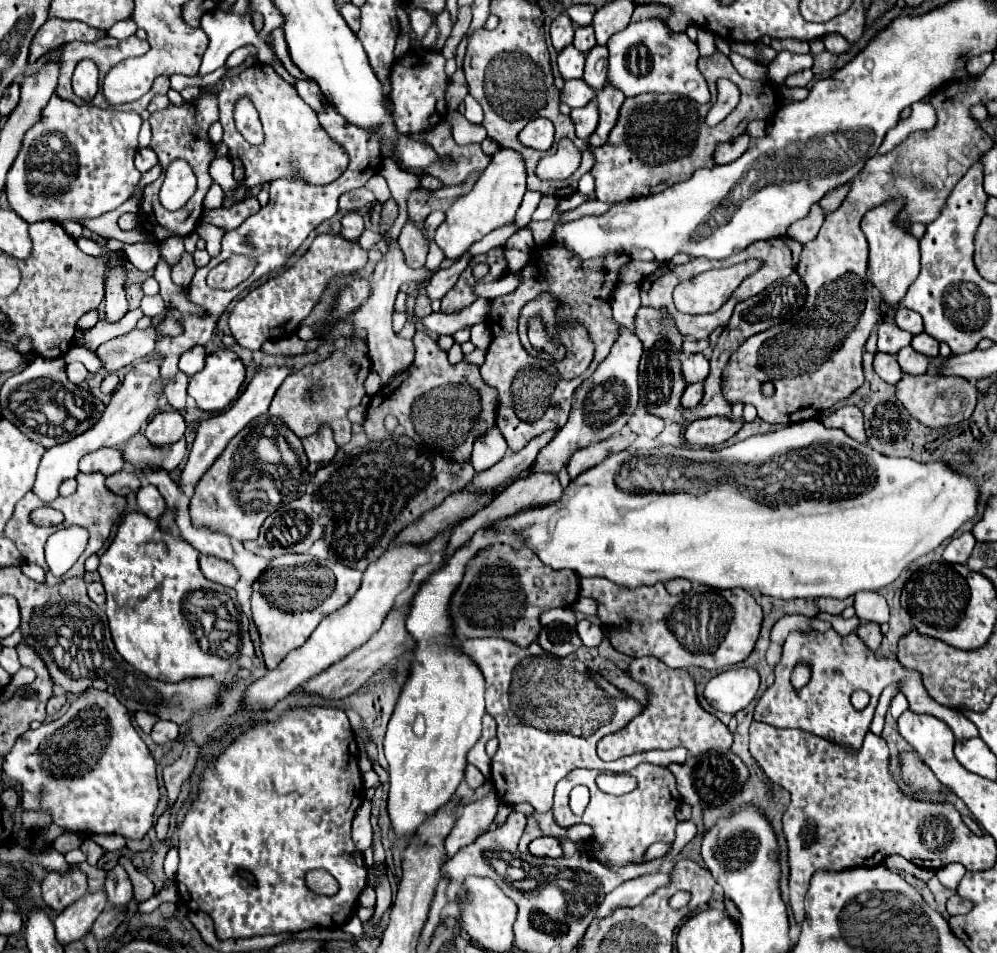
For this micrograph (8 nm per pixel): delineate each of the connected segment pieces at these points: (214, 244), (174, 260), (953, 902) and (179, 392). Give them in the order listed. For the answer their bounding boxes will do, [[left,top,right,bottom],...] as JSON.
[[197,222,225,256],[160,236,185,268],[947,896,973,916],[165,372,189,410]]

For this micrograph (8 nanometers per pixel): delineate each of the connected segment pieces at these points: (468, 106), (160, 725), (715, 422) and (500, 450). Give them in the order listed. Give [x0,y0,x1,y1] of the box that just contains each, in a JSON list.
[[464,96,483,124],[151,720,179,744],[685,416,743,446],[471,426,507,472]]

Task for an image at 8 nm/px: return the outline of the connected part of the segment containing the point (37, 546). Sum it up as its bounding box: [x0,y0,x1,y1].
[3,492,57,570]

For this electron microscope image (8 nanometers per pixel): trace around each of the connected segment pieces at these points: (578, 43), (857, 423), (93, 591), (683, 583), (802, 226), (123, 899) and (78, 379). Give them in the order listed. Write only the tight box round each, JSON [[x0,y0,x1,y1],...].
[[573,26,595,54],[829,406,867,442],[87,582,105,606],[665,578,691,596],[787,204,825,244],[105,864,133,906],[67,362,89,384]]

